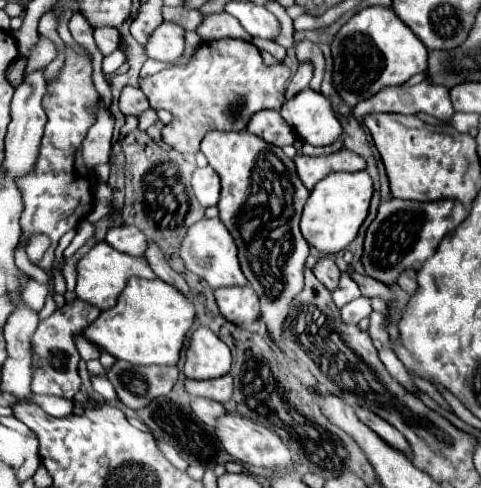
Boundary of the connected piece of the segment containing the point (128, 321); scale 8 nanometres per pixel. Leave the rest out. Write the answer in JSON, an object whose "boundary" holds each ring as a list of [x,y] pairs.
{"boundary":[[[130,277],[116,307],[102,311],[98,319],[84,329],[88,341],[116,359],[134,365],[176,365],[184,345],[184,335],[194,323],[194,305],[172,285],[160,279]]]}

